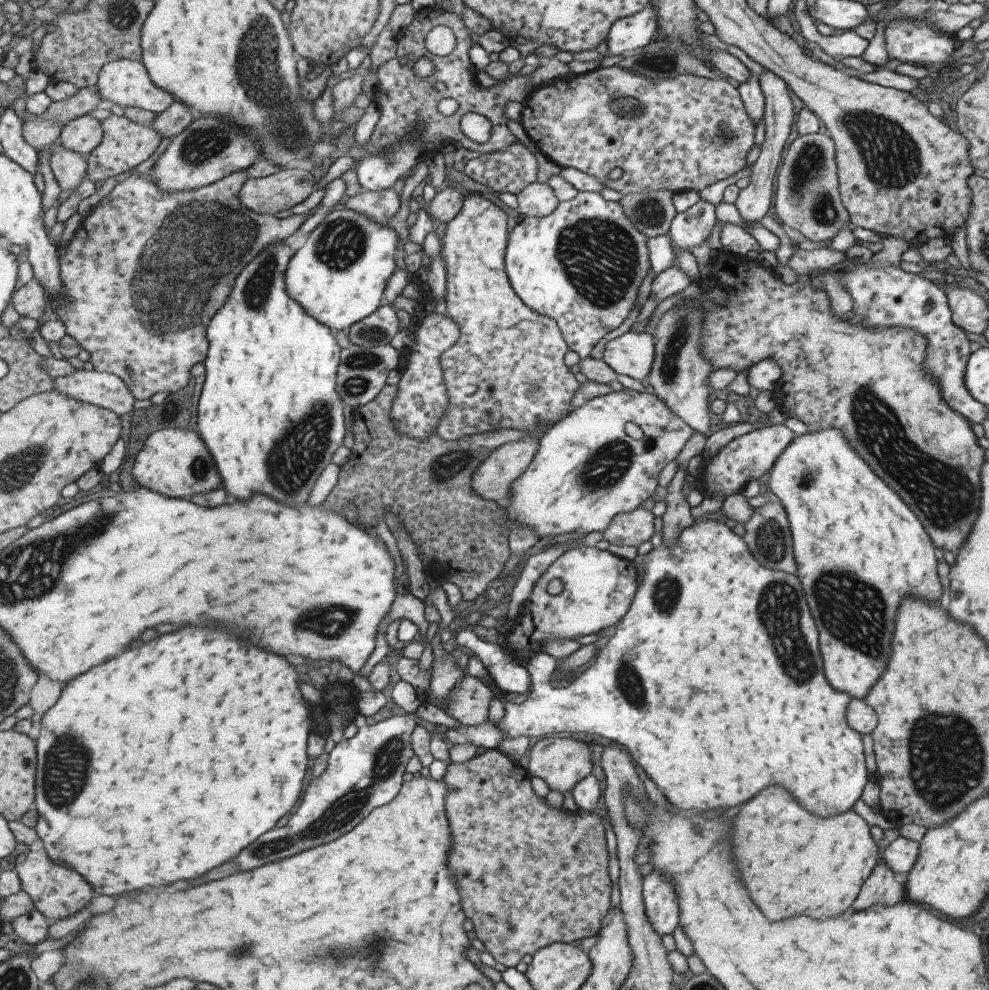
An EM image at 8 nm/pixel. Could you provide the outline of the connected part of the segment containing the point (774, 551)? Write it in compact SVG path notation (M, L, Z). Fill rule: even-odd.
M777 500L756 508L751 518L743 525L744 534L740 539L745 543L749 554L753 556L763 568L769 570L783 570L795 574L795 562L791 556L792 538L788 527L786 512Z

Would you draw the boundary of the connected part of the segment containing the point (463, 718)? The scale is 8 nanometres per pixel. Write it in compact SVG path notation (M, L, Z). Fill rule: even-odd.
M490 673L489 676L490 684L470 675L457 682L443 700L448 716L463 725L483 724L489 718L489 706L499 688Z

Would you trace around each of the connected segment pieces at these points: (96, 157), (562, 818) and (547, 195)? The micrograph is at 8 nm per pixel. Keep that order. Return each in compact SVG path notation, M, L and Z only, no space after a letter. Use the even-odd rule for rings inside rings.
M111 115L102 121L104 126L103 142L87 156L88 176L87 178L94 182L105 182L111 176L119 176L123 172L134 172L135 166L139 166L141 162L149 160L159 144L161 144L162 136L155 128L140 125L139 123L129 120L129 117L123 115L121 117Z
M498 749L487 750L463 764L450 763L443 780L448 785L447 816L455 837L448 869L458 877L463 910L494 960L514 967L541 947L595 936L601 917L609 909L612 885L608 875L612 850L605 842L602 818L596 813L566 814L561 807L549 807L537 796L528 769Z
M533 181L518 194L517 203L519 214L524 218L551 214L559 202L547 183Z

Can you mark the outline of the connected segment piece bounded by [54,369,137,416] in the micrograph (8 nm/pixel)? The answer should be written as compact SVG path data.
M97 370L75 371L71 376L56 379L55 391L75 400L88 402L117 413L129 414L135 408L136 396L117 375Z

